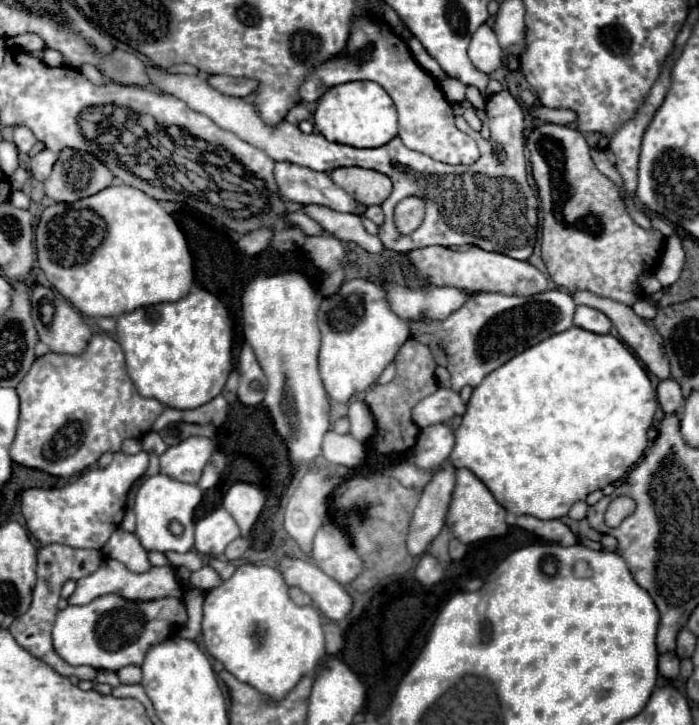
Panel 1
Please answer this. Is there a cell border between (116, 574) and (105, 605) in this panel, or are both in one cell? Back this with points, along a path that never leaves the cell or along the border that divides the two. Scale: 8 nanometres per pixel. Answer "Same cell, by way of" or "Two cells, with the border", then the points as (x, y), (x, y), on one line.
Two cells, with the border (68, 605), (87, 605), (93, 599), (101, 597), (101, 595), (108, 595), (109, 593), (121, 595), (125, 599), (138, 602), (166, 597)

